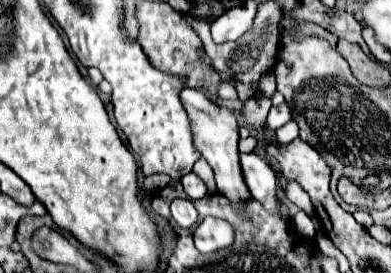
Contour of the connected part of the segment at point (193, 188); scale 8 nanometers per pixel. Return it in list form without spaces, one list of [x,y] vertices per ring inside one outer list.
[[[187,173],[187,175],[183,175],[181,183],[183,183],[183,189],[185,189],[185,193],[187,193],[189,199],[201,199],[203,195],[207,195],[207,187],[205,187],[205,183],[203,183],[195,173]]]

